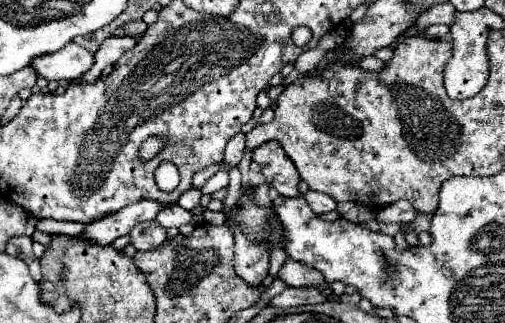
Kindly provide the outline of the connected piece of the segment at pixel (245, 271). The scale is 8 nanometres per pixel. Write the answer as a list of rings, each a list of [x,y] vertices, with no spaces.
[[[233,228],[233,234],[235,234],[233,268],[239,278],[243,278],[249,286],[257,288],[269,274],[269,250],[263,244],[247,240],[247,236],[239,228]]]

